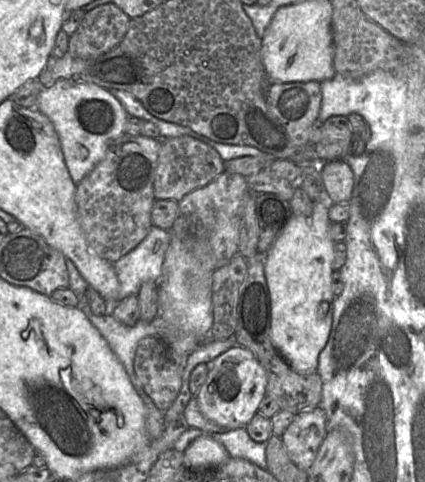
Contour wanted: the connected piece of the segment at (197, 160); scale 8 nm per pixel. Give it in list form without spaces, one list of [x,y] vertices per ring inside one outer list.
[[[189,136],[162,139],[154,172],[155,199],[179,202],[184,196],[207,185],[224,171],[225,161],[215,149],[202,141]]]

